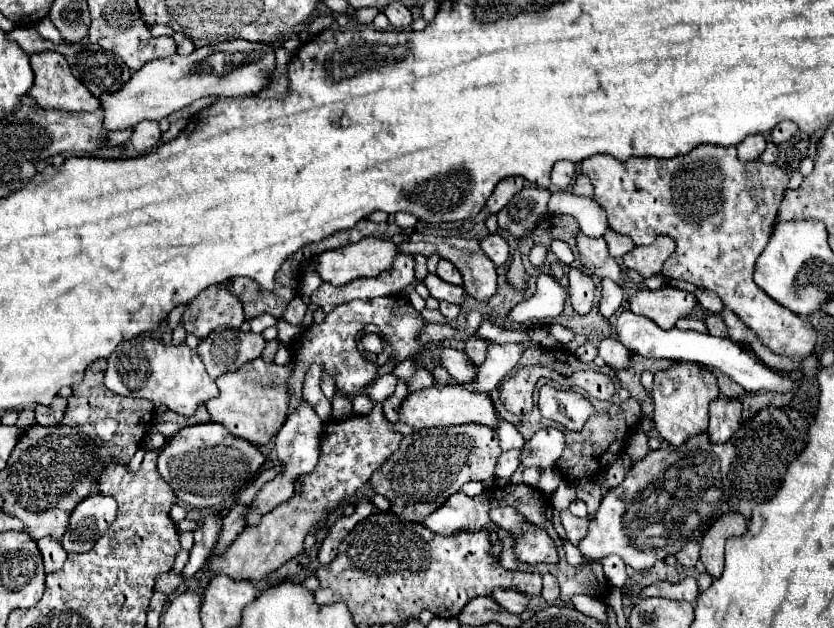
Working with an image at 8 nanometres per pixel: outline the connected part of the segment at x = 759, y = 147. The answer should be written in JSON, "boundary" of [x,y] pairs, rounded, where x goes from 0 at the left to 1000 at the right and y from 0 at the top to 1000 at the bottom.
{"boundary":[[[898,215],[884,231],[884,244],[888,256],[903,256],[910,253],[910,247],[917,240],[917,218],[915,215]]]}

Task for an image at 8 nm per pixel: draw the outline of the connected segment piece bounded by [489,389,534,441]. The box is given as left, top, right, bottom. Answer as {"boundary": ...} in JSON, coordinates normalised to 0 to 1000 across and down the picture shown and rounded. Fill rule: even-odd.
{"boundary":[[[591,619],[591,623],[594,623],[594,629],[589,629],[589,626],[586,626],[586,632],[589,632],[589,639],[591,639],[591,645],[594,645],[596,658],[598,658],[598,661],[601,661],[601,664],[603,664],[603,667],[607,670],[615,674],[631,702],[637,699],[637,696],[640,693],[638,691],[637,659],[632,658],[633,662],[618,661],[612,654],[606,654],[606,648],[603,648],[603,645],[601,645],[601,639],[598,639],[598,619]]]}

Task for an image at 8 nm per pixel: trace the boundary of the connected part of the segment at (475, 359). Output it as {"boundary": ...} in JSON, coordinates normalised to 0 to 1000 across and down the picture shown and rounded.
{"boundary":[[[562,540],[562,543],[560,543],[560,549],[558,549],[558,565],[560,565],[560,572],[565,575],[565,581],[579,578],[579,572],[582,572],[582,553],[584,553],[584,549],[586,549],[586,546],[579,543],[579,540]]]}

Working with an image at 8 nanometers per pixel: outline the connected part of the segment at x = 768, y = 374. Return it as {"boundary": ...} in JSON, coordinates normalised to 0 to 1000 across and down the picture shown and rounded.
{"boundary":[[[749,492],[737,514],[740,540],[754,556],[773,568],[785,568],[785,572],[807,572],[807,575],[831,575],[831,578],[843,578],[845,584],[862,588],[865,594],[874,597],[879,607],[884,607],[891,619],[898,626],[905,623],[927,623],[927,626],[948,626],[956,619],[956,610],[946,597],[936,597],[920,584],[905,559],[876,543],[874,537],[855,537],[850,530],[836,530],[836,527],[817,527],[817,524],[793,524],[785,518],[781,508],[761,502],[759,495]]]}

